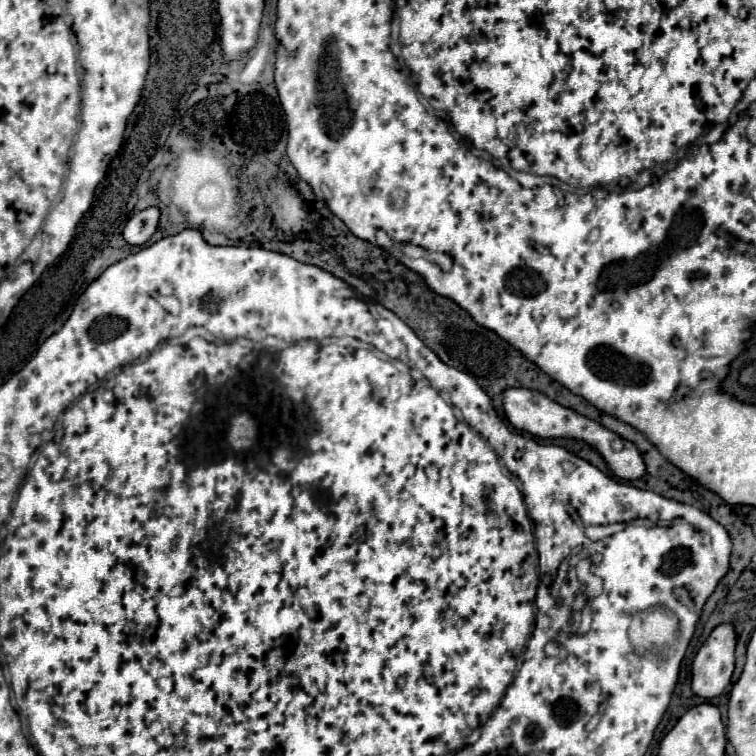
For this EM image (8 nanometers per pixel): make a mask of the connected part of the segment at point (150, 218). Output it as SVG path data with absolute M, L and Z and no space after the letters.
M145 208L137 214L133 214L123 230L123 236L125 240L131 244L131 246L141 246L145 244L157 230L157 224L159 224L159 208Z

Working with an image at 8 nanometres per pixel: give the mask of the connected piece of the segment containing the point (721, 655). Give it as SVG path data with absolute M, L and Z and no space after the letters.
M731 624L717 626L691 666L691 688L701 698L719 696L731 682L735 666L735 630Z

